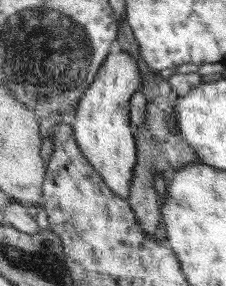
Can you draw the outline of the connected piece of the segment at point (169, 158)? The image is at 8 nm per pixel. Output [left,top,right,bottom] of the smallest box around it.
[118,19,199,238]

